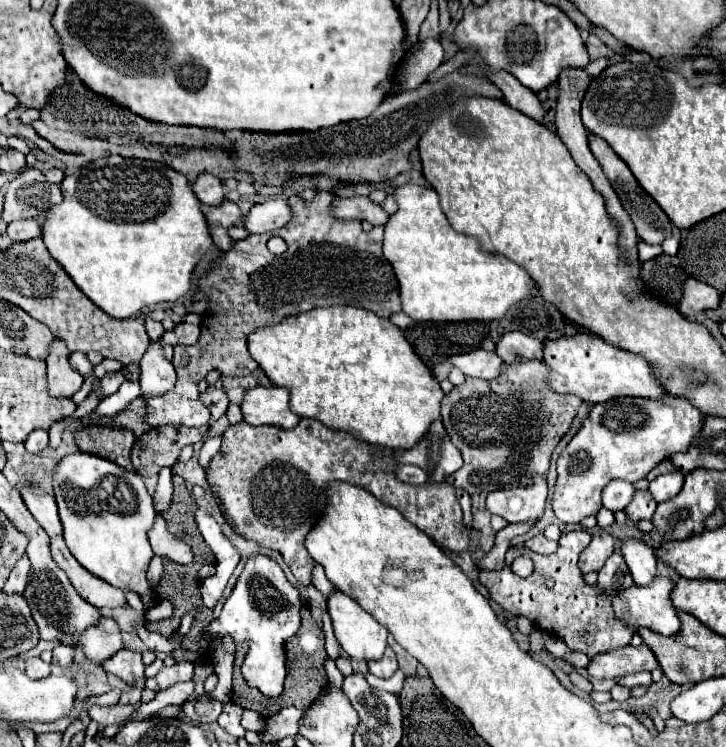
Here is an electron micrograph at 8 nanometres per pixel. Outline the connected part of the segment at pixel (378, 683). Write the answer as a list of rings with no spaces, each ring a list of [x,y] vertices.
[[[395,671],[395,675],[391,675],[389,679],[379,679],[375,675],[367,675],[367,682],[374,689],[387,689],[387,691],[393,691],[393,693],[399,693],[401,691],[401,685],[403,685],[403,671]]]

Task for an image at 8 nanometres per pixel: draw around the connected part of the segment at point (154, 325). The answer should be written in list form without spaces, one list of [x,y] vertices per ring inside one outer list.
[[[147,317],[147,321],[145,321],[145,327],[147,327],[147,335],[151,337],[151,341],[157,341],[157,339],[161,339],[161,337],[163,337],[163,333],[165,333],[163,325],[161,325],[159,321],[153,321],[153,319],[149,319],[149,317]]]

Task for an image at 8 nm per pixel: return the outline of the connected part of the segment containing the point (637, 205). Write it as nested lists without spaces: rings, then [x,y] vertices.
[[[589,135],[589,147],[591,147],[591,153],[593,157],[599,161],[603,173],[607,175],[609,183],[615,187],[615,193],[617,197],[621,199],[621,205],[625,207],[625,211],[629,213],[631,221],[635,223],[635,229],[637,229],[637,235],[645,241],[645,243],[651,243],[651,245],[659,245],[667,235],[671,235],[671,221],[669,217],[663,213],[663,209],[655,203],[655,199],[651,199],[649,193],[643,191],[643,187],[637,183],[635,175],[629,171],[629,167],[621,161],[621,157],[607,145],[605,139],[597,137],[597,135]]]

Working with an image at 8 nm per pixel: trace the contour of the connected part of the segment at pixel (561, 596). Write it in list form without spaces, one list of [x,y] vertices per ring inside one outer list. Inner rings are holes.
[[[567,531],[559,537],[559,547],[557,553],[553,555],[539,555],[525,547],[521,549],[511,547],[505,557],[507,563],[511,563],[517,555],[529,555],[535,563],[535,571],[527,579],[521,579],[507,565],[501,571],[481,571],[479,581],[489,589],[491,599],[499,603],[505,611],[527,617],[537,629],[547,631],[549,635],[565,641],[569,649],[579,649],[585,655],[595,657],[597,653],[603,653],[607,649],[625,647],[629,645],[635,633],[633,627],[625,627],[621,621],[615,619],[611,609],[611,597],[599,591],[597,585],[587,585],[583,573],[577,567],[579,553],[589,545],[589,541],[591,541],[589,531]],[[547,577],[555,581],[553,587],[545,585]],[[609,613],[611,613],[611,621],[609,621]],[[583,631],[587,633],[587,639],[579,637],[579,633]]]

